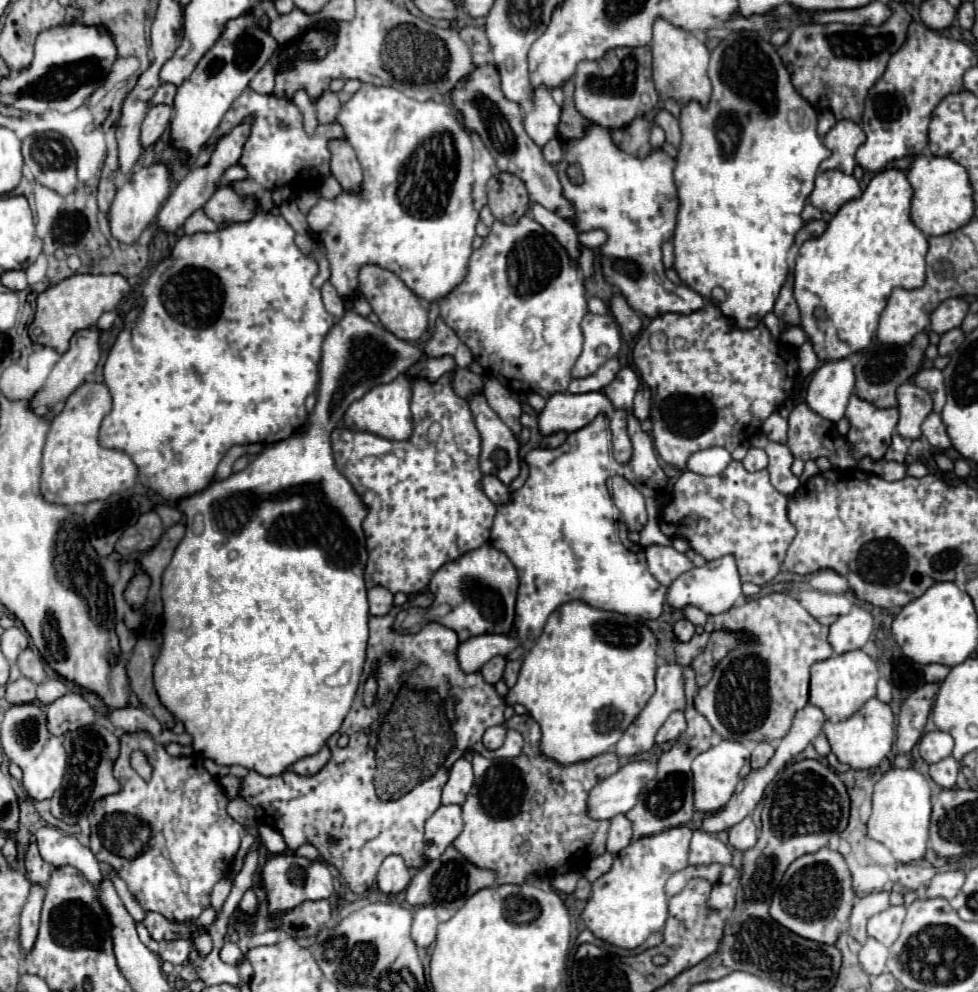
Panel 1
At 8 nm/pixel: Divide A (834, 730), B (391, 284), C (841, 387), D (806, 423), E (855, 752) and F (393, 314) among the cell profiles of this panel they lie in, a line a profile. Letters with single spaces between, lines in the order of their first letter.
A E
B F
C
D

